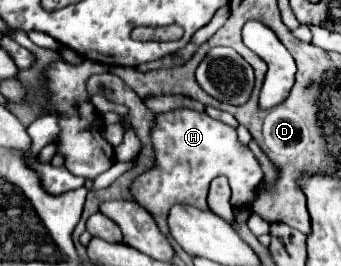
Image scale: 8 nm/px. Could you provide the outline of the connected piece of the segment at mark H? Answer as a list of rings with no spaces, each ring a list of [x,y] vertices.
[[[190,109],[160,113],[152,129],[152,145],[156,167],[136,179],[136,183],[132,185],[132,193],[136,201],[142,203],[154,215],[164,235],[168,235],[166,215],[174,203],[186,203],[192,207],[208,209],[208,185],[218,175],[228,177],[232,187],[230,203],[234,207],[250,207],[258,197],[258,185],[264,181],[264,175],[252,151],[238,143],[236,129],[216,119],[210,119],[206,113],[196,113]]]

